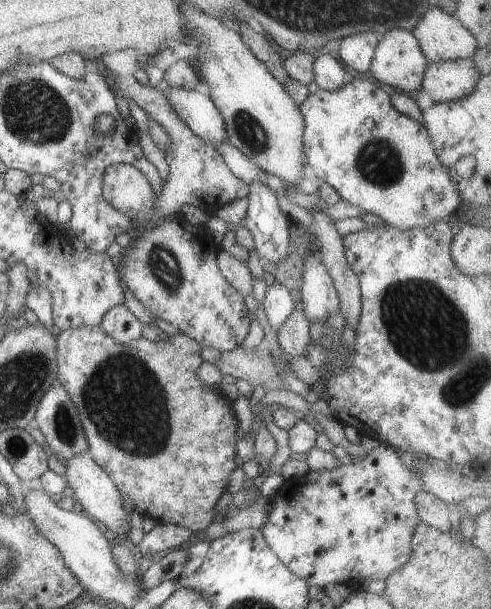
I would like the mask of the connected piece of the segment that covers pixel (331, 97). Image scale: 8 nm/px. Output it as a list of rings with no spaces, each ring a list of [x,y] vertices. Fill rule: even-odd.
[[[372,78],[346,81],[339,89],[317,89],[300,104],[303,128],[304,162],[311,166],[320,182],[326,182],[336,190],[340,199],[358,206],[363,212],[379,216],[384,224],[397,229],[424,228],[440,219],[452,219],[462,200],[454,188],[447,170],[440,164],[427,130],[422,124],[401,115],[389,101],[388,89]]]

